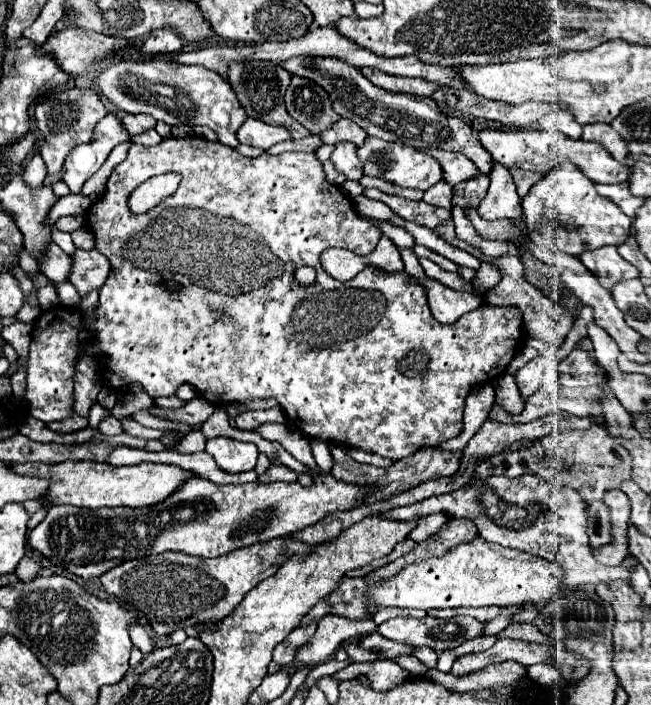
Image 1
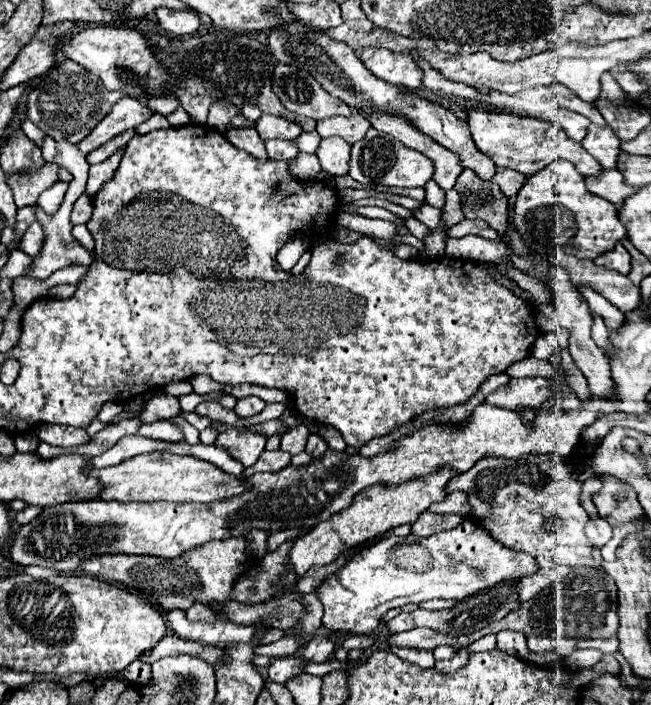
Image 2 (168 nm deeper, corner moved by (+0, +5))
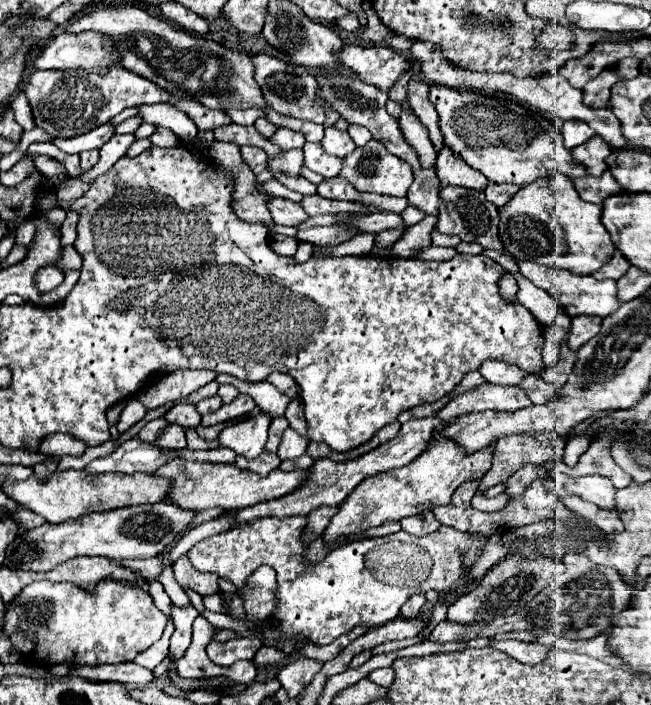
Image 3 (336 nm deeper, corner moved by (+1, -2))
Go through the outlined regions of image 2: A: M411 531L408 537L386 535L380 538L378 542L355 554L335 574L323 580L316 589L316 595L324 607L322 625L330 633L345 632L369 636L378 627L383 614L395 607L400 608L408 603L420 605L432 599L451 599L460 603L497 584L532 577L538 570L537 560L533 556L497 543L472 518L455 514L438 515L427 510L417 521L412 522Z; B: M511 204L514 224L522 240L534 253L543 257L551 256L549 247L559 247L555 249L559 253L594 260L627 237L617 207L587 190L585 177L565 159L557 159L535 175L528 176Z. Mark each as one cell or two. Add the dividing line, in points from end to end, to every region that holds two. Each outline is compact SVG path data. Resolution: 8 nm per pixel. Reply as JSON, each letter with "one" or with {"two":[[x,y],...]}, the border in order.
{"A":{"two":[[464,518],[454,528],[440,530],[428,536],[418,537],[412,533]]},"B":"one"}

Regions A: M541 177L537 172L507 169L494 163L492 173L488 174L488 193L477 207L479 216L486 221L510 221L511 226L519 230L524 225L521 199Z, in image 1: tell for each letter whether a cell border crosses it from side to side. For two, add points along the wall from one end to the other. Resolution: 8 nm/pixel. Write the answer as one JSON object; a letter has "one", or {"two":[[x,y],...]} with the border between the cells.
{"A":{"two":[[509,169],[509,175],[512,178],[516,194],[520,199]]}}

